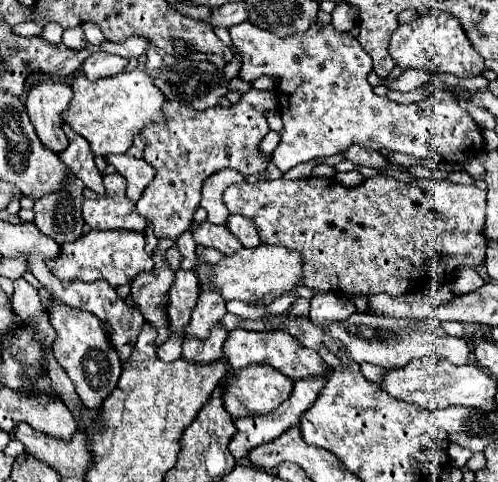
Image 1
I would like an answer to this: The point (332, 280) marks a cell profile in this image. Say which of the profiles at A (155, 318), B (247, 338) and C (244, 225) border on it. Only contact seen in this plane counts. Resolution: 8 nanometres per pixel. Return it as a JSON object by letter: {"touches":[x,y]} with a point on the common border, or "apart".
{"A":"apart","B":"apart","C":{"touches":[252,223]}}

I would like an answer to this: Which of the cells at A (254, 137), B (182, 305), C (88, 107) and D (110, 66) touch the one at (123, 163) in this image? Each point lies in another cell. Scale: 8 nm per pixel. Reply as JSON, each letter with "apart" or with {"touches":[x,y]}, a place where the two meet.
{"A":{"touches":[151,181]},"B":"apart","C":{"touches":[115,153]},"D":"apart"}

